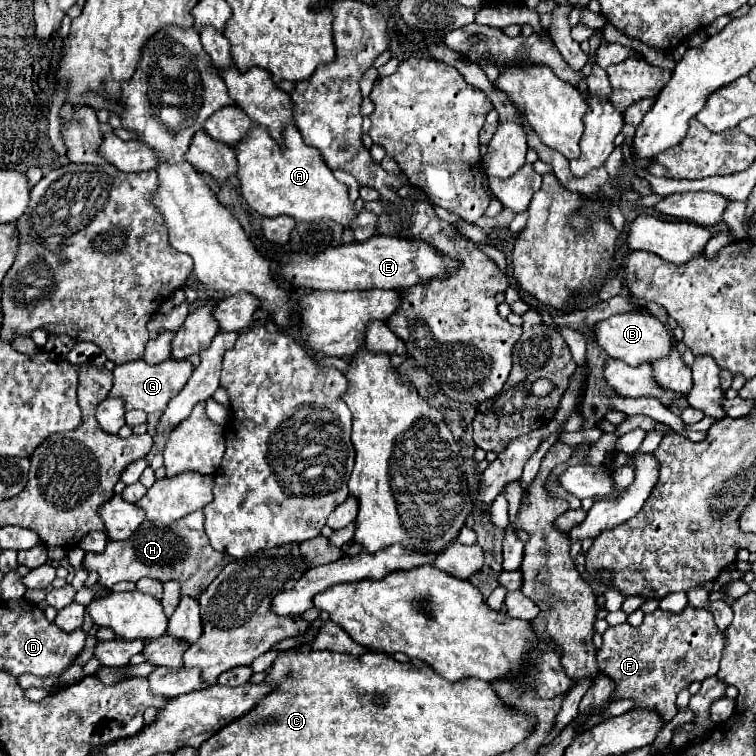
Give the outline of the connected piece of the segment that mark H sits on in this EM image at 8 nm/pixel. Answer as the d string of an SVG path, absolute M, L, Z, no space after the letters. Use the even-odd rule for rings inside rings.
M194 511L192 517L192 531L180 531L174 527L154 525L144 521L142 527L126 541L108 541L102 553L86 553L82 565L86 571L98 573L98 583L104 589L110 589L118 581L138 581L142 577L158 579L158 581L178 581L182 585L182 595L198 597L202 589L206 589L216 575L234 561L226 553L218 553L210 547L210 541L204 533L204 513Z

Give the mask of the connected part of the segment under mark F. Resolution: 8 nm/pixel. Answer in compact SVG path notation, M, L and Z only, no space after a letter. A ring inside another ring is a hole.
M686 607L682 613L670 613L656 609L654 613L644 617L644 623L640 627L630 627L630 623L618 625L618 627L608 627L608 631L602 635L604 643L596 653L598 669L602 675L610 677L614 681L614 699L632 699L636 709L648 709L656 711L664 723L668 723L676 713L676 695L686 689L692 681L704 681L706 677L712 677L718 673L718 663L722 649L726 645L726 633L722 633L714 625L714 617L706 609L694 609Z

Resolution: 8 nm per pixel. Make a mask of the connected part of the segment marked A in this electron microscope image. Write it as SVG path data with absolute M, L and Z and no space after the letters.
M256 125L234 151L242 197L256 213L264 217L288 215L296 223L330 219L344 229L350 229L350 221L354 221L354 215L358 213L348 197L348 187L332 175L324 159L318 155L318 149L302 141L302 135L294 125L284 129L284 151L260 125Z

